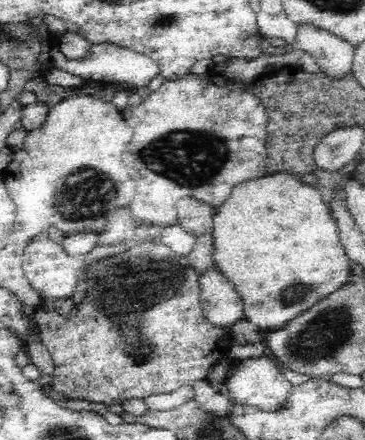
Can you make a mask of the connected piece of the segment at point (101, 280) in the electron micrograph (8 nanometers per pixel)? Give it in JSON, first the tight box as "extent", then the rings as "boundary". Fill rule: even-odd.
{"extent":[37,240,228,405],"boundary":[[[160,240],[148,242],[131,241],[129,244],[130,247],[127,250],[119,252],[119,254],[111,254],[111,256],[99,258],[99,260],[93,260],[91,264],[84,268],[85,292],[81,301],[75,304],[74,308],[71,308],[71,312],[57,312],[55,306],[44,306],[42,302],[37,306],[37,323],[41,327],[43,344],[51,354],[53,364],[49,382],[52,388],[63,392],[68,398],[86,398],[93,402],[102,402],[105,405],[123,405],[127,400],[143,399],[170,391],[181,381],[189,381],[189,383],[193,384],[196,380],[206,380],[213,364],[226,354],[225,342],[228,336],[223,331],[204,321],[200,301],[201,276],[197,274],[197,271],[193,270],[191,264],[186,260],[186,256],[174,254],[173,250],[163,242],[160,242]]]}

